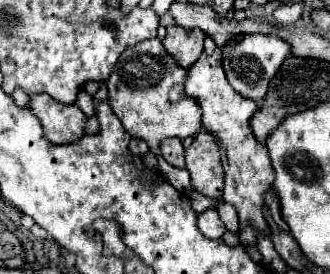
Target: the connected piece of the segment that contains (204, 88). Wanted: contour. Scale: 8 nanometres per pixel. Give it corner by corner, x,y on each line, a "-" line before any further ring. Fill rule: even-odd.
216,50
212,56
202,54
198,62
190,66
184,90
200,104
204,128
218,136
218,148
224,166
222,202
232,204
238,212
240,244
254,246
262,234
270,236
270,226
264,220
264,206
266,194
272,192
274,182
274,168
268,158
268,150
254,138
254,132
250,130
250,118
254,116
254,110
258,110
258,104
238,96
238,92
228,84
220,66
220,50

